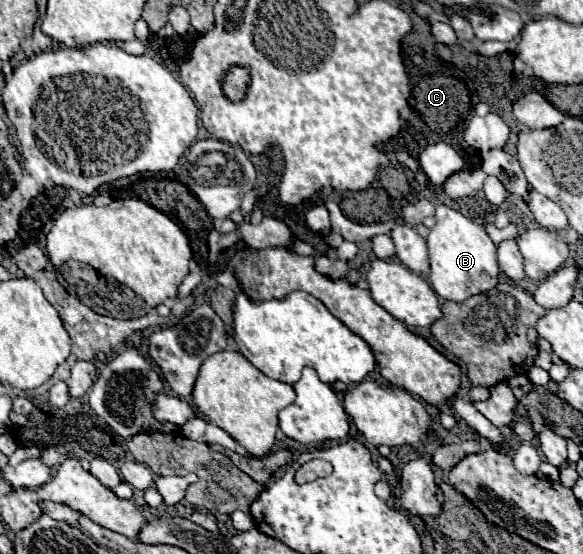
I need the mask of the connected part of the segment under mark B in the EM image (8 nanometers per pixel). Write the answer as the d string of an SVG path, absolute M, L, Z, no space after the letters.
M438 206L436 208L436 226L428 236L428 252L430 252L430 286L432 290L444 298L454 302L464 302L470 296L492 290L498 284L500 266L496 260L496 246L482 230L480 224L468 220L460 212Z

